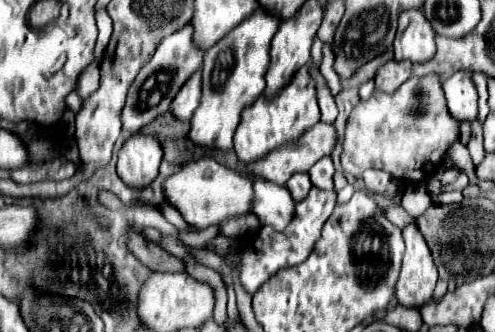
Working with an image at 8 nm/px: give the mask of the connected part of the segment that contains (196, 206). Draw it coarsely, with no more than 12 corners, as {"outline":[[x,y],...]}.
{"outline":[[211,157],[163,183],[197,229],[251,213],[253,181]]}

